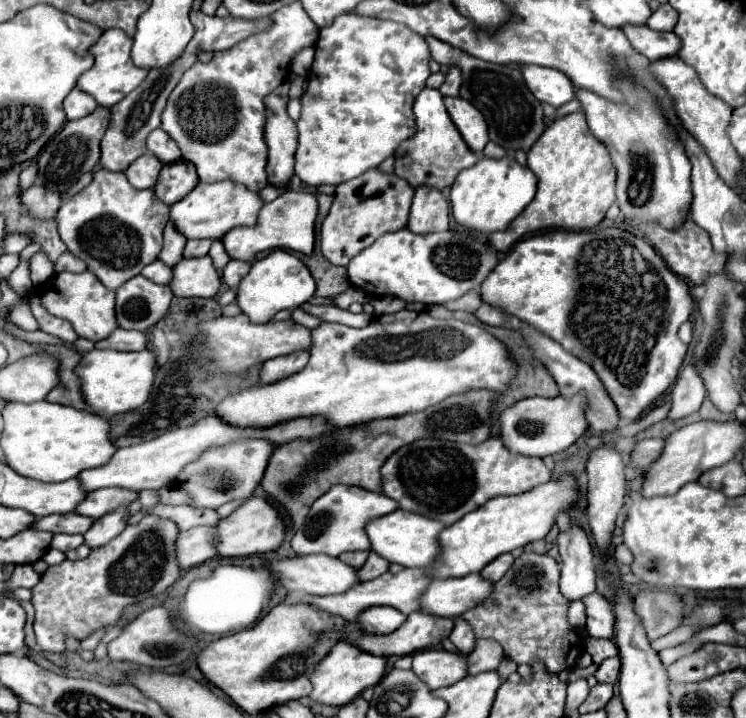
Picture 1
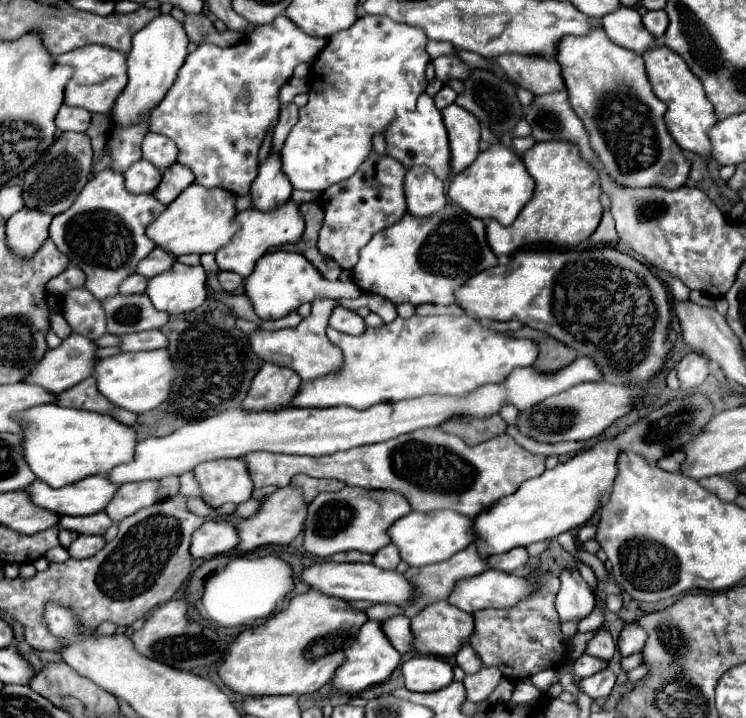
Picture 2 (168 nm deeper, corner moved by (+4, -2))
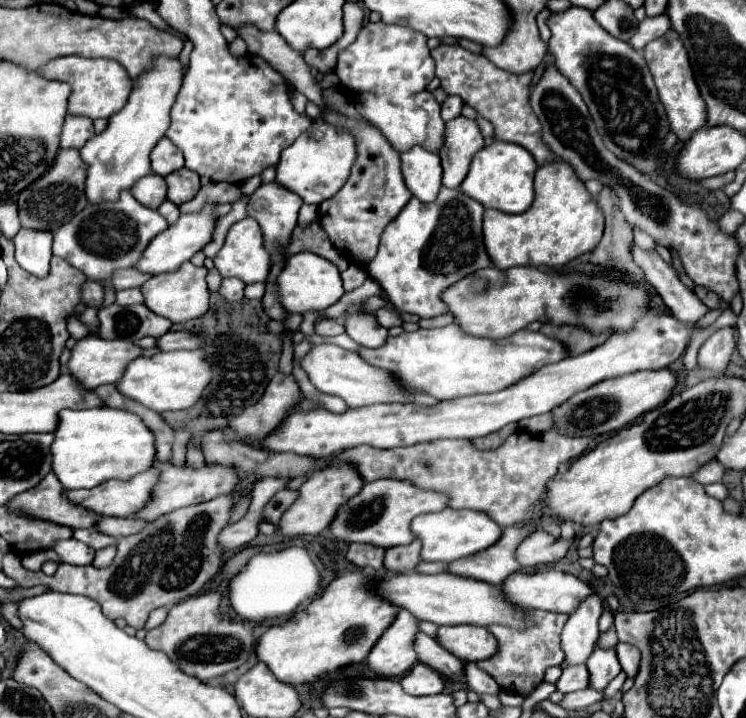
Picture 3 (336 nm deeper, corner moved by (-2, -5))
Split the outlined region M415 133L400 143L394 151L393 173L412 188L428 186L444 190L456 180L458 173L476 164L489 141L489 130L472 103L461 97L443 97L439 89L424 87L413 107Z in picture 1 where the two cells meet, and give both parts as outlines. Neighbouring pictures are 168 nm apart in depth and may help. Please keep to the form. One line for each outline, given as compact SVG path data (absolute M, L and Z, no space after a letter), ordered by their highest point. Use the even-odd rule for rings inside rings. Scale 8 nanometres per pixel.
M424 87L416 98L413 111L416 119L415 133L396 147L393 173L408 182L412 188L428 186L442 191L453 184L461 170L476 164L482 154L472 152L462 139L448 115L439 89Z
M443 97L443 102L468 148L475 154L482 154L489 141L489 130L482 113L461 97Z

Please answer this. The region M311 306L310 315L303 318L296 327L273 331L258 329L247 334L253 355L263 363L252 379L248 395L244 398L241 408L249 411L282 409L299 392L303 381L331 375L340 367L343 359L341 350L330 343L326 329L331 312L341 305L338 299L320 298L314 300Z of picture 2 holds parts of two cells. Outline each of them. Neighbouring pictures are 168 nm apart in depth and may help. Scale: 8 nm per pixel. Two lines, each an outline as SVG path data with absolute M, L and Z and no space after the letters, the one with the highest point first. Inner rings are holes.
M320 298L314 300L311 306L310 315L303 318L296 327L273 331L258 329L256 332L247 334L253 355L256 355L263 363L268 362L292 369L298 373L302 381L331 375L340 367L343 357L341 350L335 344L330 343L326 329L331 312L341 305L338 299Z
M262 363L250 384L241 408L249 411L282 409L299 392L302 379L297 372L284 366Z

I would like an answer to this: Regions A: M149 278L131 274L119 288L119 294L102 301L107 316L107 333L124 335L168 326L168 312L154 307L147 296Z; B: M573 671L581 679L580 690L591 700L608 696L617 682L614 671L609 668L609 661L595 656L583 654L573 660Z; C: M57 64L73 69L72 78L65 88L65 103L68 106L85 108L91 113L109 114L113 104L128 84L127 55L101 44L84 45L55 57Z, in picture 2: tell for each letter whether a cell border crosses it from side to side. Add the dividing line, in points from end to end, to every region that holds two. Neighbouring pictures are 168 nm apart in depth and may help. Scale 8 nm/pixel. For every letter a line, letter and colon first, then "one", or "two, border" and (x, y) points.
A: two, border (144, 293), (131, 294), (119, 294)
B: two, border (608, 667), (603, 667), (594, 674), (587, 675), (581, 679)
C: one

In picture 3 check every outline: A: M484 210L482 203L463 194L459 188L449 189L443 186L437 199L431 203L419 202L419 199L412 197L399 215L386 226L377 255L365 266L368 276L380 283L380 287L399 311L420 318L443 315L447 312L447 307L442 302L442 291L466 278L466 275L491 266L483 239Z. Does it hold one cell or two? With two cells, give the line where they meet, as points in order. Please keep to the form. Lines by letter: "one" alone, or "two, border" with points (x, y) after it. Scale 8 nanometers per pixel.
A: one

